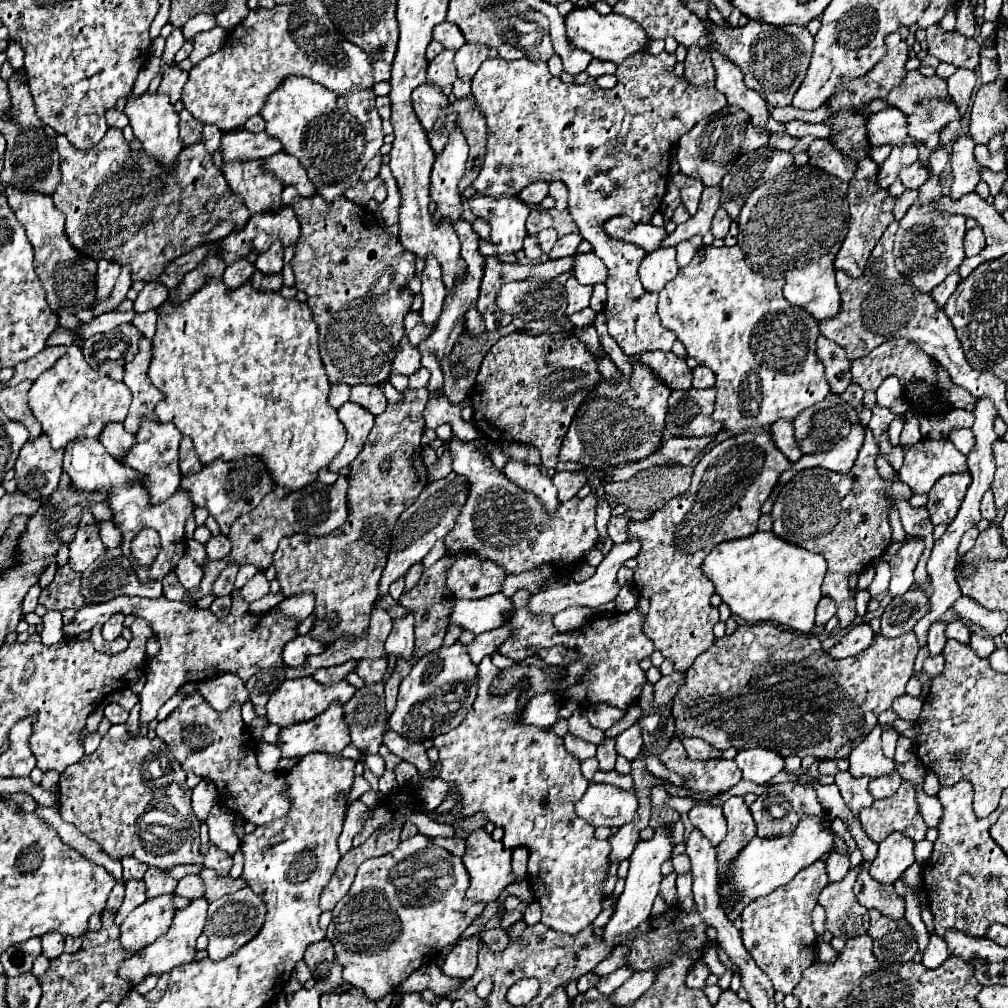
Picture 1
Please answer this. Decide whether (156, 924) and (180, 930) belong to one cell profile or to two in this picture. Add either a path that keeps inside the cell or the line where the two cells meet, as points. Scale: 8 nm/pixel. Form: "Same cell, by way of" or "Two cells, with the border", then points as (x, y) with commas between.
Two cells, with the border (132, 953), (137, 953), (144, 946), (149, 946), (162, 938), (168, 932), (174, 912), (177, 909)

